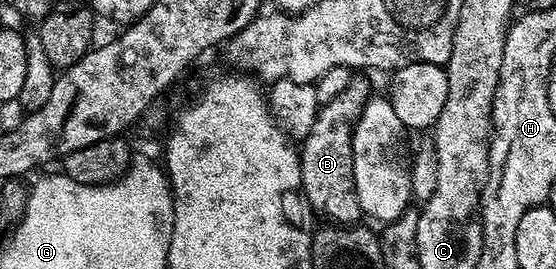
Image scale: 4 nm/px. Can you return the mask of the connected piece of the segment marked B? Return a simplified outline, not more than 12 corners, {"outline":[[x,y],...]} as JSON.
{"outline":[[353,75],[299,149],[307,207],[355,225],[352,130],[370,98]]}

